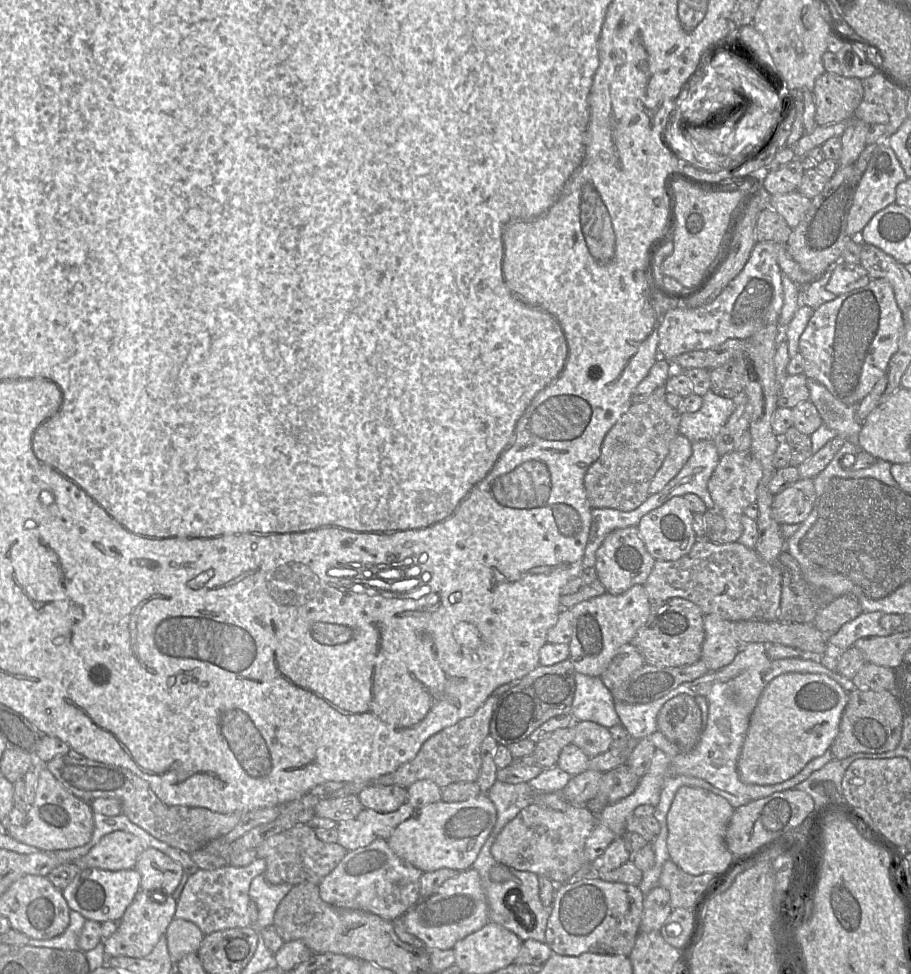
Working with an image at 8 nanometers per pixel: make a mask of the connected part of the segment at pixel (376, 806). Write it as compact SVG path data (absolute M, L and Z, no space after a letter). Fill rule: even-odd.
M398 785L366 786L357 796L364 808L379 813L394 812L408 800L407 789Z

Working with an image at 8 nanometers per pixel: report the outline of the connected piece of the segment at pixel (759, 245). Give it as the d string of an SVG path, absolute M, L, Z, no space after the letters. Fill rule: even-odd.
M771 241L757 242L742 271L710 304L698 307L676 307L660 319L658 328L660 357L672 361L689 351L707 351L728 339L746 340L763 327L778 324L783 307L782 271L778 255L782 244Z

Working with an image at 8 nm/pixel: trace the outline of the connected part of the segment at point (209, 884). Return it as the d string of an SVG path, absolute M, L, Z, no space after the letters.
M259 857L244 867L226 864L215 870L198 869L189 876L177 900L174 917L191 921L204 935L230 928L251 927L249 888L253 878L264 874L265 869L266 862Z

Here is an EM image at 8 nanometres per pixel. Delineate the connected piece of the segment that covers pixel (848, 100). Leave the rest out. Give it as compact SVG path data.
M825 72L814 85L816 125L847 122L860 105L864 89L862 80Z

